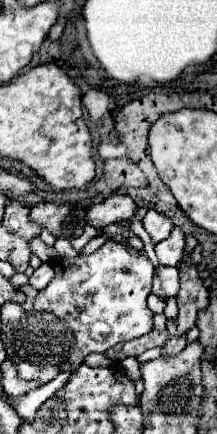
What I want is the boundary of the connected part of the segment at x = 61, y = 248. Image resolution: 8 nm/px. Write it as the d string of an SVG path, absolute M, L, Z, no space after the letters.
M58 238L56 244L54 244L54 250L58 252L60 258L74 258L78 252L72 248L70 240L68 238Z

